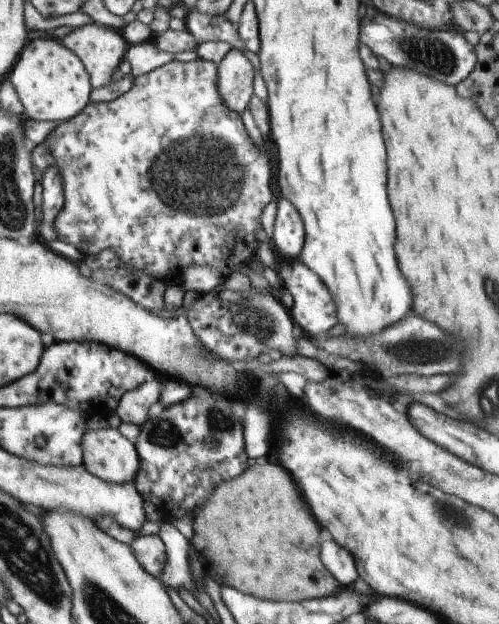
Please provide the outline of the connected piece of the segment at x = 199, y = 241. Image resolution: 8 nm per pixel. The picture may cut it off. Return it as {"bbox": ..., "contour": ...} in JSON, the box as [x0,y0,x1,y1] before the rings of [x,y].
{"bbox":[43,58,278,281],"contour":[[[200,58],[188,62],[171,60],[152,72],[137,76],[134,86],[124,96],[114,99],[114,102],[86,106],[79,115],[55,128],[43,143],[50,144],[54,163],[62,166],[66,182],[65,205],[55,220],[58,238],[82,250],[86,258],[114,249],[128,269],[143,271],[162,281],[166,274],[179,276],[182,268],[192,264],[212,267],[226,279],[258,256],[261,244],[258,232],[264,228],[262,212],[270,202],[274,202],[274,198],[278,198],[278,170],[274,170],[274,154],[252,140],[241,114],[233,111],[223,99],[219,89],[219,65],[215,62]]]}

